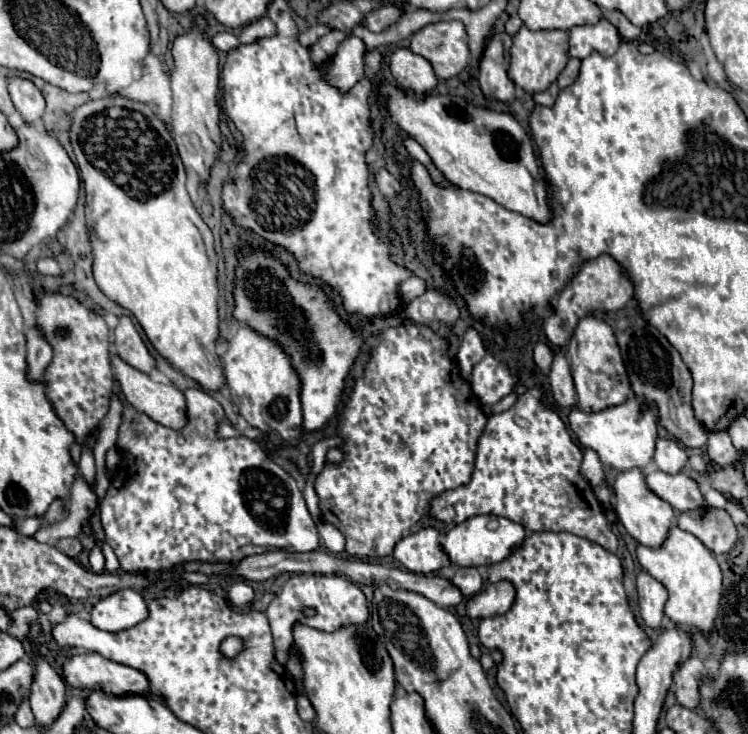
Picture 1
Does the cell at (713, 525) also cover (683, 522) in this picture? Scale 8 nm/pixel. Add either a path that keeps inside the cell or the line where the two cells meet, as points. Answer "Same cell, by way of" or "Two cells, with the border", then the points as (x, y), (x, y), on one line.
Same cell, by way of (699, 530)

